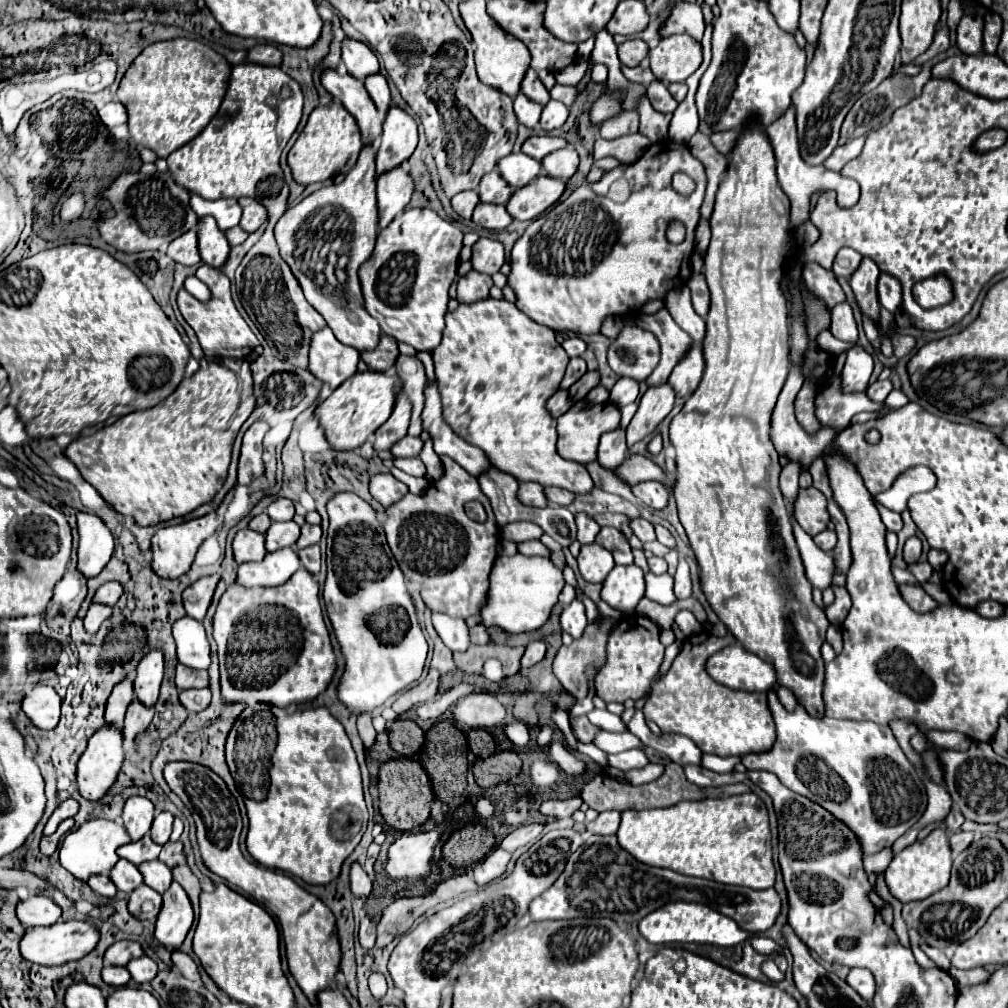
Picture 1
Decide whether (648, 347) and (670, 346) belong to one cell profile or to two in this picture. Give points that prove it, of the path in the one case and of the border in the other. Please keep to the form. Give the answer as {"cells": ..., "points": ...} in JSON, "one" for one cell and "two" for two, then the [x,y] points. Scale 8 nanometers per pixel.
{"cells":"two","points":[[636,325],[643,328],[643,330],[647,330],[647,332],[652,332],[660,344],[659,365],[653,370],[647,381]]}

